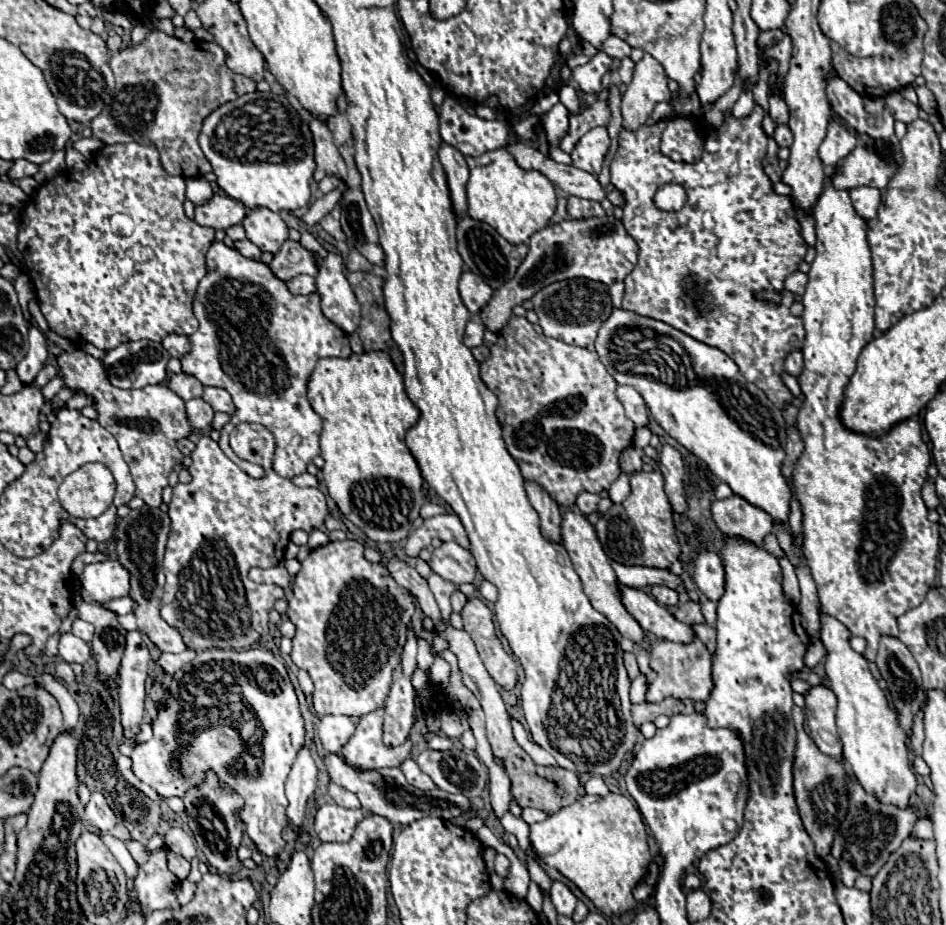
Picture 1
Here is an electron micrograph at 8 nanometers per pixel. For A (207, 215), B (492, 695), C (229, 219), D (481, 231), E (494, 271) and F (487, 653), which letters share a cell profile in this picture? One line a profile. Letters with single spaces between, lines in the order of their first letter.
A C
B
D E
F

